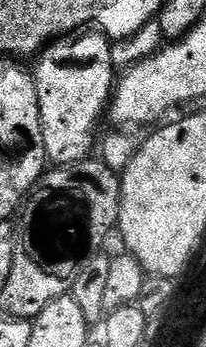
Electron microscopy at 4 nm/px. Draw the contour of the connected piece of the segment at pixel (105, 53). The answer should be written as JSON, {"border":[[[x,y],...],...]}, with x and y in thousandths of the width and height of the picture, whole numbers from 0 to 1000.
{"border":[[[383,92],[359,104],[282,112],[223,133],[184,159],[160,190],[180,242],[180,300],[199,300],[199,392],[218,392],[218,438],[233,470],[272,481],[350,478],[364,467],[417,467],[447,452],[442,429],[466,429],[461,383],[481,349],[505,349],[529,317],[539,274],[568,233],[568,193],[539,159],[544,112],[476,92]]]}

